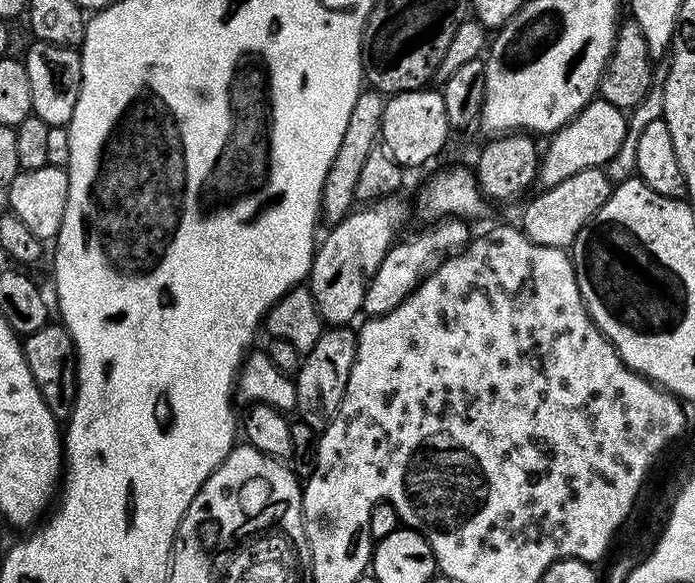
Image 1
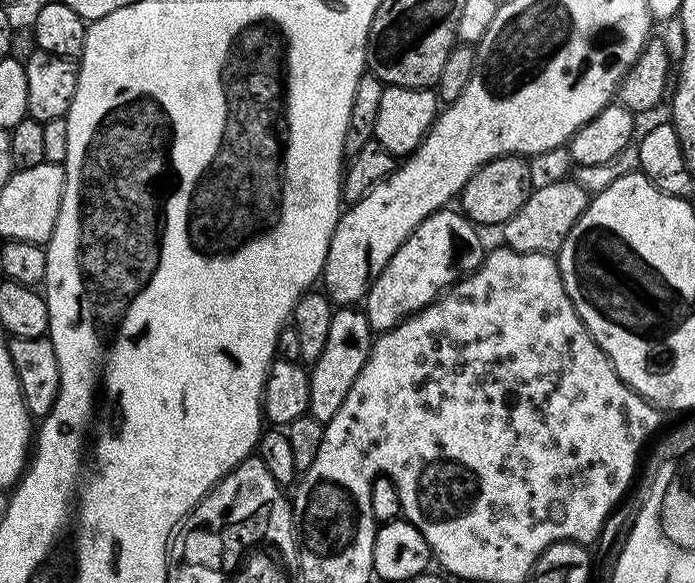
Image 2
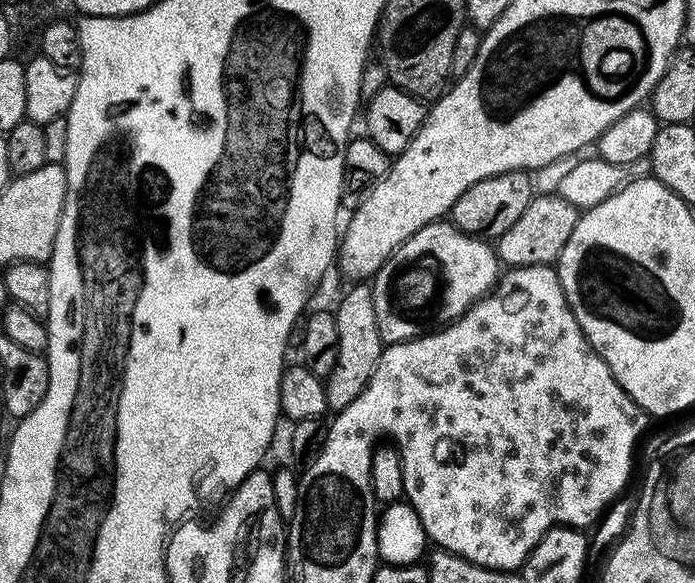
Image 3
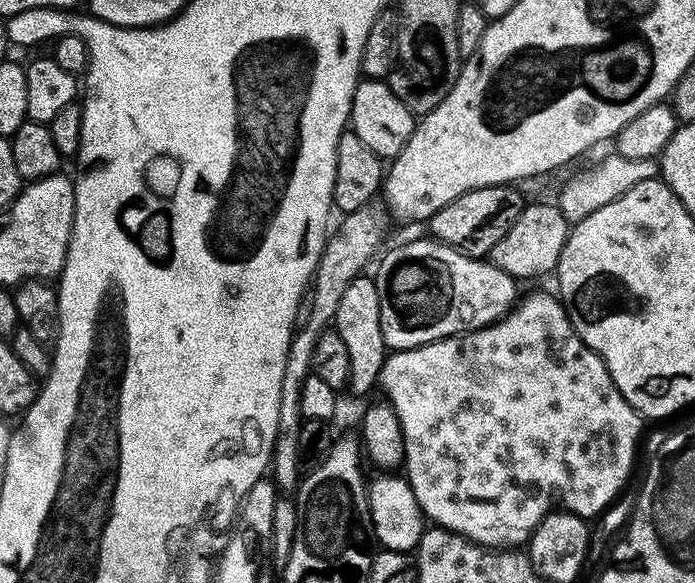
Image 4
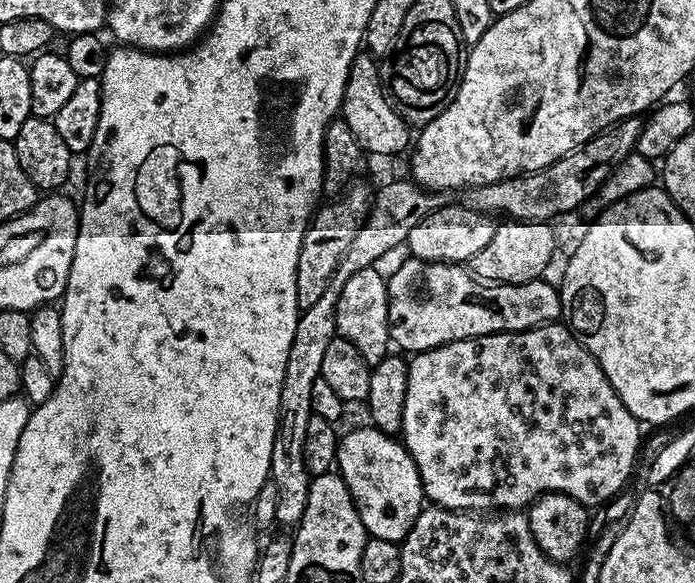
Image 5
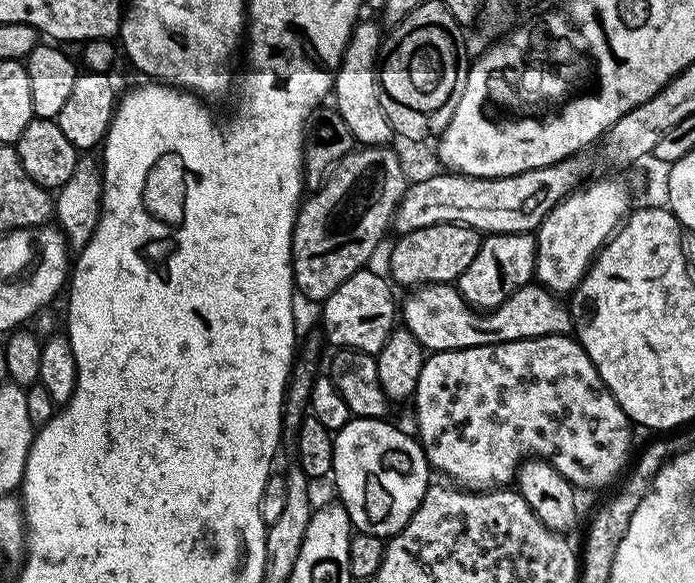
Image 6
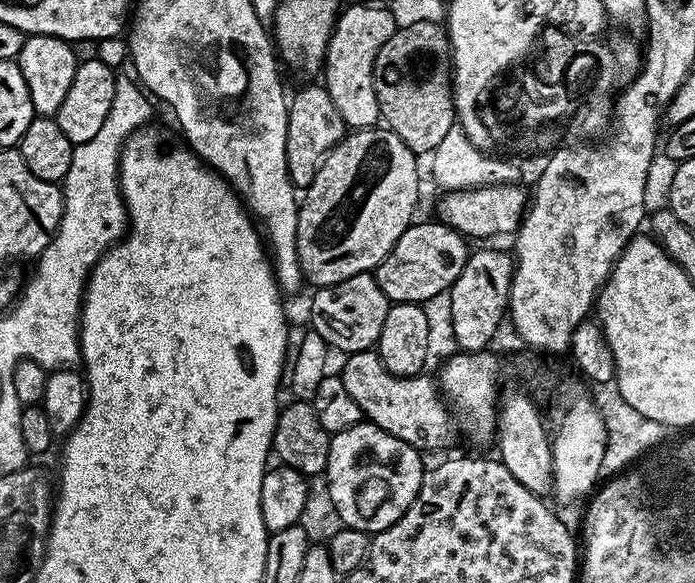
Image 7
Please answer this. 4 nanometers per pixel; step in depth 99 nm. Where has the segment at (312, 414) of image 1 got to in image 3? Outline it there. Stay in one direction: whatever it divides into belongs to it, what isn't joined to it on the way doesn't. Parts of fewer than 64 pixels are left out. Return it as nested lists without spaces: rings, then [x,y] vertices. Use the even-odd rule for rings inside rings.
[[[356,282],[352,289],[337,302],[334,315],[338,322],[338,358],[334,362],[334,370],[324,380],[326,402],[333,413],[346,410],[362,390],[366,390],[366,382],[370,382],[370,374],[378,366],[378,358],[386,347],[378,334],[378,318],[374,318],[374,294],[371,287],[364,282]]]

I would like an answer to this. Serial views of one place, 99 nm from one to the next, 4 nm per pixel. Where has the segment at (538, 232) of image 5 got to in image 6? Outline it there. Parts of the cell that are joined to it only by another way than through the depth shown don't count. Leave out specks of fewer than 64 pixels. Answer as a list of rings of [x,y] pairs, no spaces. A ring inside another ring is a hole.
[[[533,233],[488,234],[481,239],[478,254],[474,254],[474,262],[462,270],[454,283],[467,304],[477,310],[487,310],[498,307],[518,289],[533,283],[535,275],[536,237]]]

